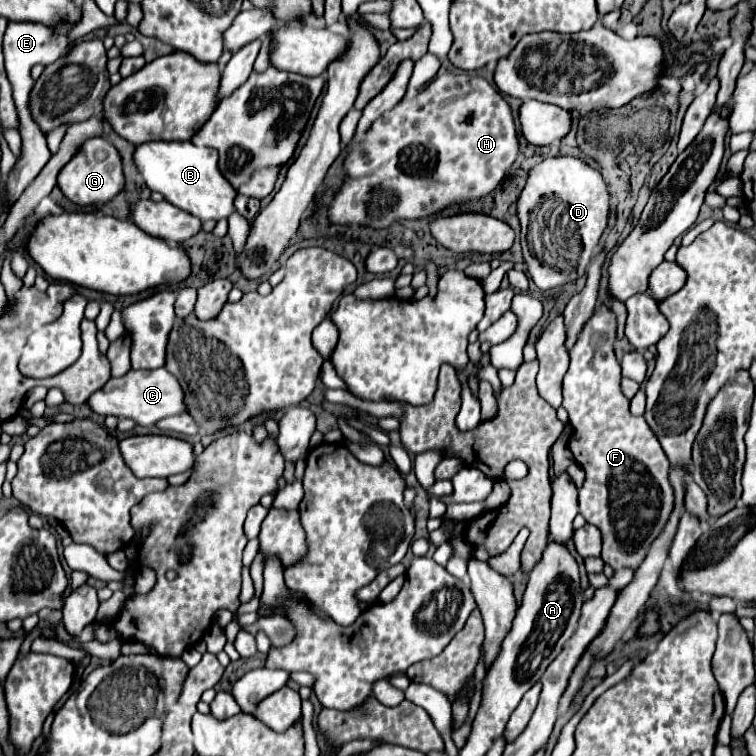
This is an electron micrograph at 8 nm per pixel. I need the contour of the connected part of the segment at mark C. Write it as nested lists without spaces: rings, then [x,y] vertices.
[[[163,367],[153,371],[131,369],[123,377],[113,377],[87,399],[87,405],[93,413],[101,417],[107,417],[107,415],[127,417],[127,419],[133,419],[137,425],[153,425],[169,415],[185,413],[181,385],[173,375],[165,373]]]

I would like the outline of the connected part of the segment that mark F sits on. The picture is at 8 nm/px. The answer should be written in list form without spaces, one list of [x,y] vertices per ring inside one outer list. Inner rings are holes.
[[[595,307],[589,321],[583,325],[577,335],[575,345],[571,347],[571,365],[563,379],[563,407],[569,413],[569,423],[573,427],[569,449],[575,461],[585,471],[585,483],[579,489],[579,513],[587,523],[595,525],[603,537],[603,555],[601,559],[613,571],[629,567],[637,569],[651,543],[661,535],[671,511],[673,511],[673,487],[669,485],[669,461],[649,429],[645,417],[633,417],[629,413],[629,399],[621,391],[621,367],[615,357],[617,341],[617,315],[607,307]]]

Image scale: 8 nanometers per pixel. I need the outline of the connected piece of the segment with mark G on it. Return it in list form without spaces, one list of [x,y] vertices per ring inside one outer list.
[[[103,137],[87,139],[79,151],[71,157],[67,165],[57,175],[57,185],[63,191],[67,199],[71,199],[75,205],[89,207],[89,205],[101,205],[109,199],[113,199],[119,191],[123,191],[123,169],[121,169],[121,157],[117,149]]]

